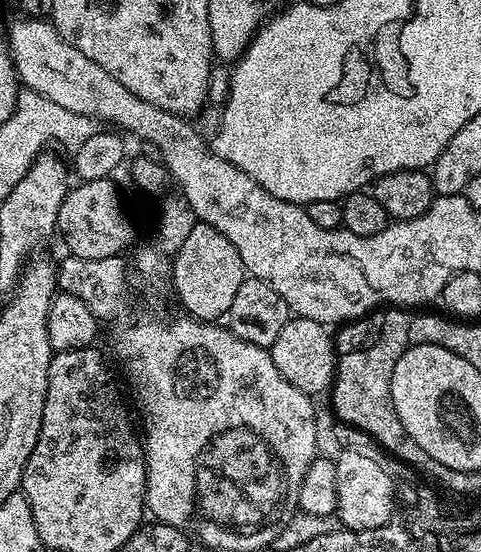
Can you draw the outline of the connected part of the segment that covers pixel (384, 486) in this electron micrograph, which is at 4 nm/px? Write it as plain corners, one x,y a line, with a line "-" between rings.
344,449
337,453
338,510
343,529
359,532
376,530
391,523
396,512
396,480
389,476
389,467
364,449

